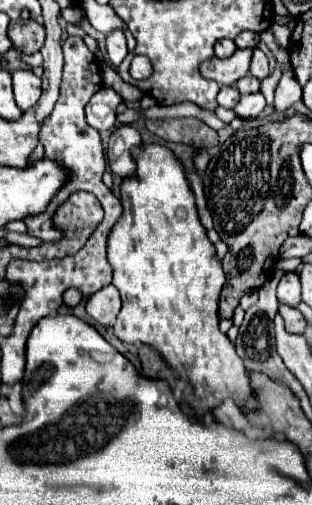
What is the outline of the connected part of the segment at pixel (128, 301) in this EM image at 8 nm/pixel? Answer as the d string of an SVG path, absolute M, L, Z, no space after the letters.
M158 144L136 148L134 158L138 164L136 178L122 182L120 194L124 214L108 236L108 262L114 268L112 284L122 294L122 310L116 318L114 334L128 344L148 344L164 358L178 378L188 384L182 400L194 410L198 420L202 420L206 412L218 408L226 398L232 398L242 414L256 412L258 402L250 384L250 372L244 368L234 344L218 328L218 302L226 278L222 264L216 260L216 248L206 238L206 230L198 220L194 194L188 190L184 168L168 148Z

